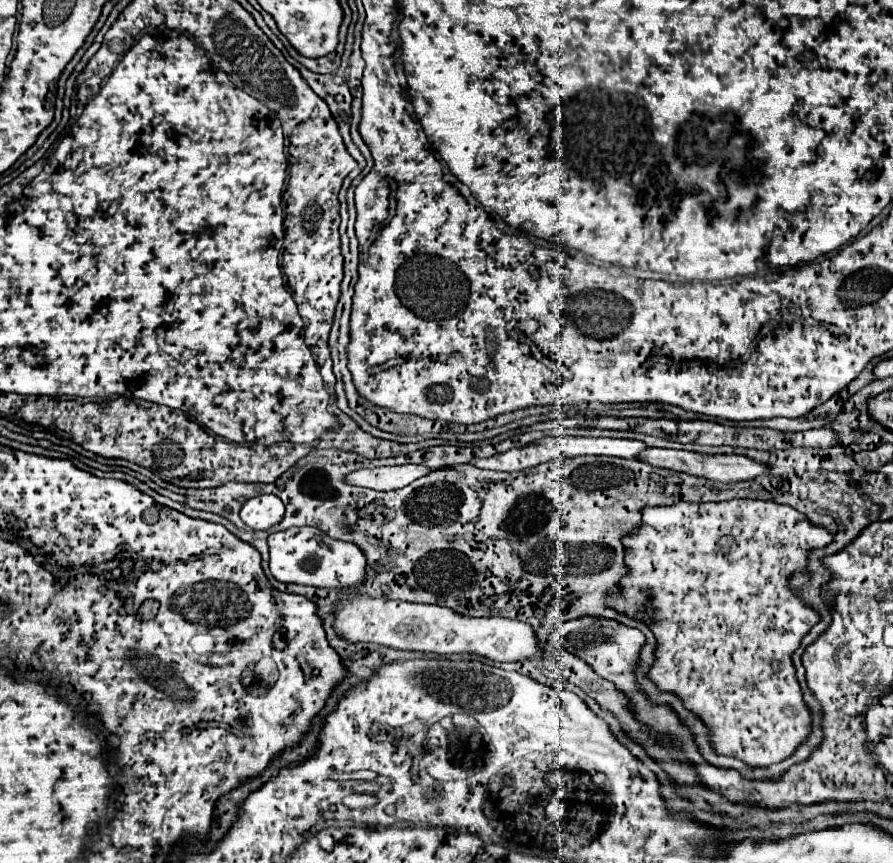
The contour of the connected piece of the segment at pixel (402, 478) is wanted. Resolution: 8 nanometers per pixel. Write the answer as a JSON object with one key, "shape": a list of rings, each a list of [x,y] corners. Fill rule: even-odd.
{"shape":[[[402,465],[402,467],[376,467],[376,469],[358,469],[344,477],[346,483],[356,487],[366,487],[374,491],[394,491],[410,485],[412,481],[428,475],[430,469],[424,465]]]}

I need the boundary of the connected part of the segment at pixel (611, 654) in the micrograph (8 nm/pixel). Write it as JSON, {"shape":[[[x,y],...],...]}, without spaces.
{"shape":[[[582,617],[582,619],[574,619],[574,621],[566,621],[566,623],[558,625],[552,631],[552,635],[548,637],[548,641],[556,649],[564,649],[564,651],[576,655],[578,659],[582,659],[584,663],[588,663],[602,679],[608,679],[610,683],[616,685],[618,691],[624,691],[626,697],[630,697],[630,691],[642,693],[636,687],[634,669],[636,669],[636,661],[638,661],[638,651],[646,639],[638,629],[624,627],[612,619]]]}

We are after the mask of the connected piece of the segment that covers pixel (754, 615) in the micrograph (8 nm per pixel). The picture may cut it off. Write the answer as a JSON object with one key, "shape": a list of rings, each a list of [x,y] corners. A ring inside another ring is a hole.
{"shape":[[[730,499],[730,501],[722,501],[722,503],[686,503],[686,501],[680,501],[680,503],[668,505],[668,507],[644,507],[642,509],[642,521],[640,521],[638,529],[622,537],[622,545],[626,549],[624,565],[628,569],[628,575],[620,579],[618,593],[606,597],[606,607],[614,609],[616,613],[626,615],[630,619],[644,621],[646,627],[650,627],[650,631],[656,637],[656,649],[654,649],[654,665],[646,673],[648,679],[654,681],[660,691],[678,695],[682,699],[684,707],[690,709],[696,717],[700,717],[700,721],[708,727],[710,743],[718,755],[738,757],[750,767],[770,767],[770,765],[780,763],[782,759],[790,757],[796,751],[796,747],[808,739],[808,735],[812,731],[812,715],[810,715],[810,707],[804,703],[804,697],[802,697],[802,691],[800,691],[800,685],[796,679],[792,653],[800,647],[804,635],[808,635],[810,629],[820,621],[820,613],[816,613],[812,607],[808,607],[788,587],[788,577],[792,577],[798,571],[802,571],[802,573],[808,571],[808,553],[812,549],[826,547],[832,539],[834,537],[830,531],[810,523],[802,513],[798,513],[790,505],[780,505],[774,501],[760,501],[760,499]],[[724,535],[732,535],[734,543],[736,543],[736,549],[730,555],[722,555],[720,547],[718,547],[718,541]]]}

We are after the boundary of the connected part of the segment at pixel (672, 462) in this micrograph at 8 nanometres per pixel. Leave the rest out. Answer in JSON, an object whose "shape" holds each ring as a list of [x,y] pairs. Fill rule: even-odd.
{"shape":[[[648,449],[636,455],[636,459],[650,463],[652,467],[660,469],[670,469],[670,471],[680,471],[712,481],[722,481],[722,483],[738,483],[738,481],[750,481],[762,473],[768,473],[766,465],[760,465],[744,455],[702,455],[702,453],[692,453],[692,451],[676,451],[676,449]]]}

